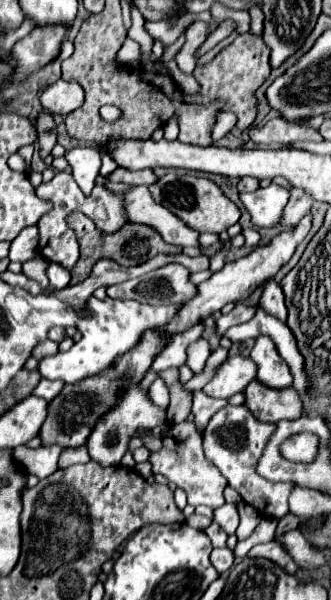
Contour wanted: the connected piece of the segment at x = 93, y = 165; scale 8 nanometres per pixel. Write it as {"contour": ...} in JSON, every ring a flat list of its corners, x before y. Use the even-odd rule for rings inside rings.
{"contour":[[74,147,74,149,66,151,66,159,72,167,72,175,78,183,78,187,86,195,90,195,90,191,94,189,94,183,100,175,100,167,102,167,100,151,92,149,92,147]]}

